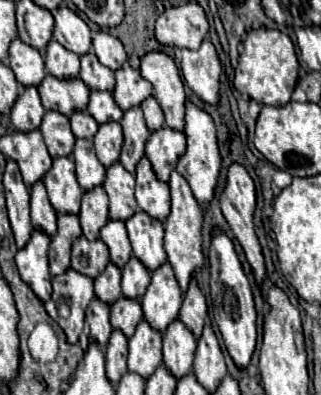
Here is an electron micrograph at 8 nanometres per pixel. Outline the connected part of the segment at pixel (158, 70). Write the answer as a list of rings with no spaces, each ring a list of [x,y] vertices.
[[[148,51],[140,59],[140,73],[146,81],[152,83],[154,95],[166,115],[166,125],[182,131],[186,93],[172,57],[162,51]]]

